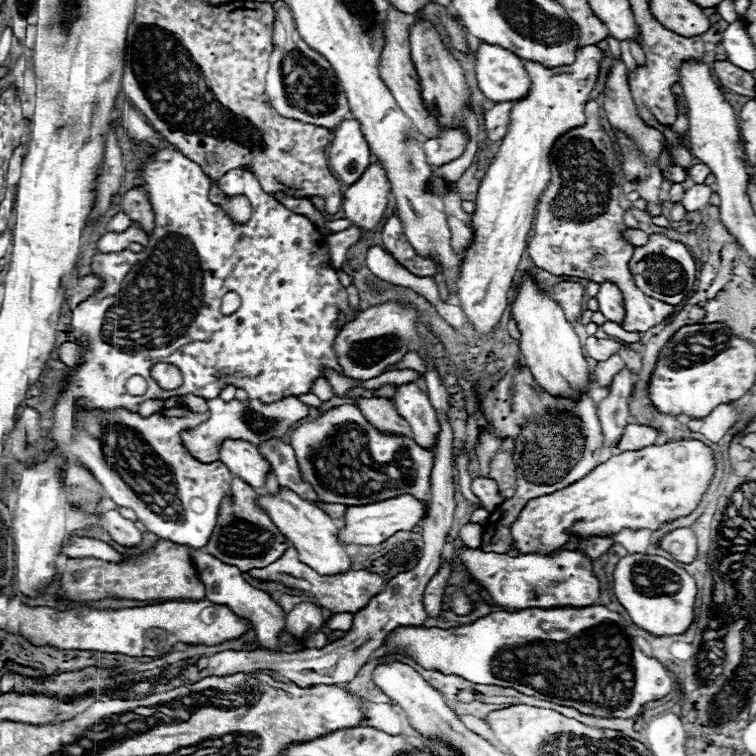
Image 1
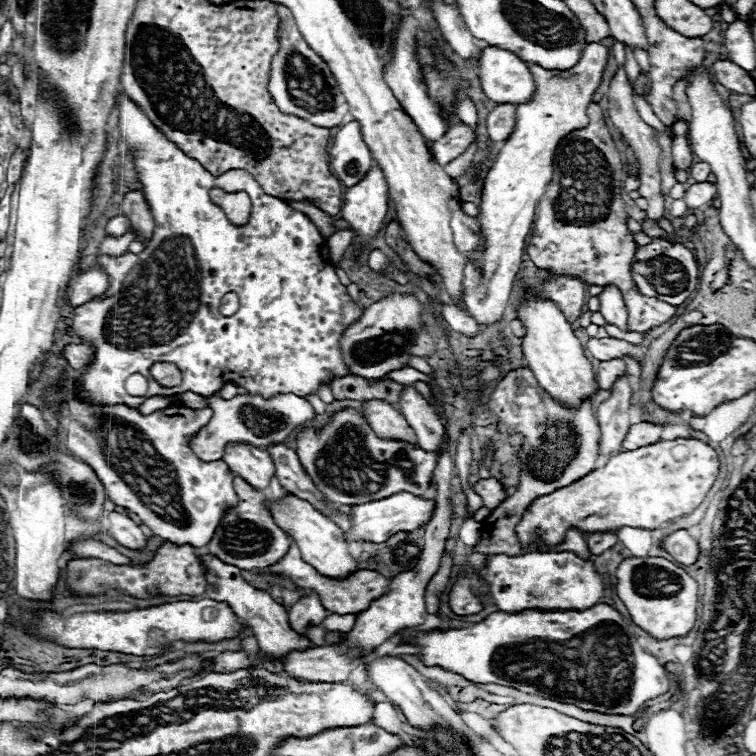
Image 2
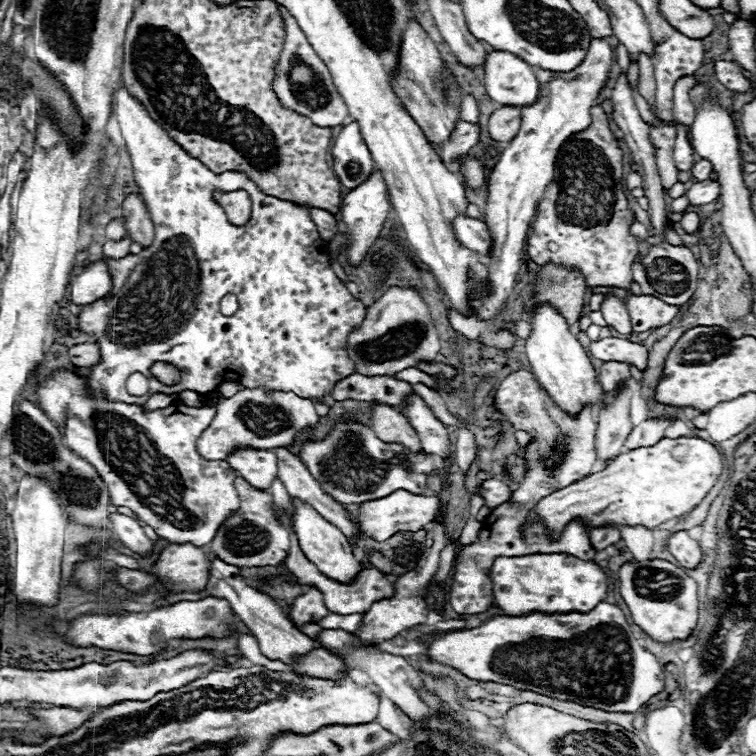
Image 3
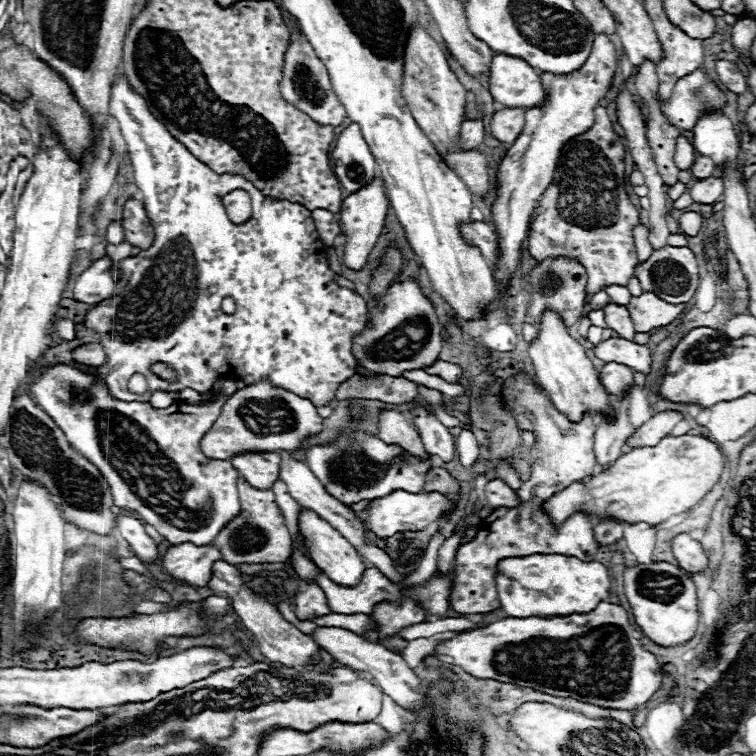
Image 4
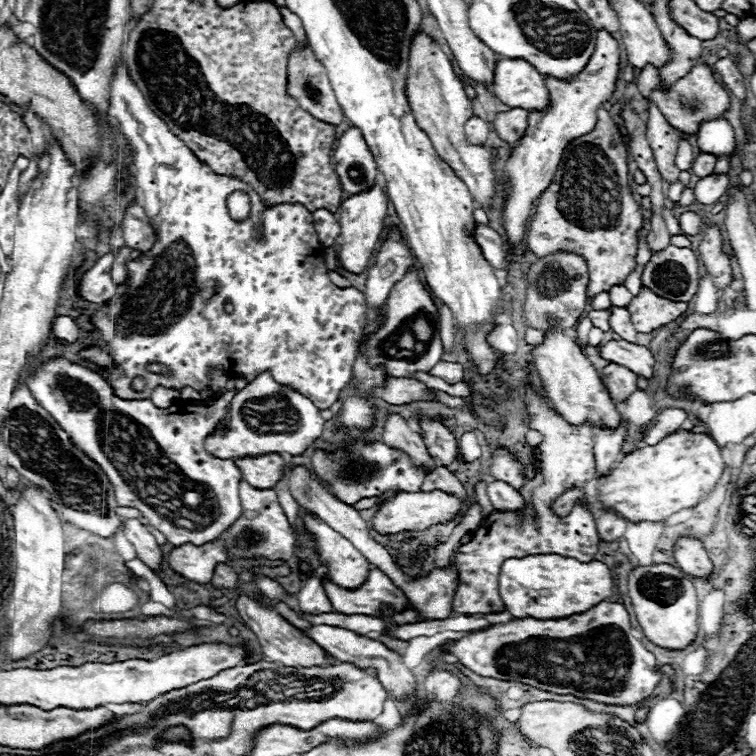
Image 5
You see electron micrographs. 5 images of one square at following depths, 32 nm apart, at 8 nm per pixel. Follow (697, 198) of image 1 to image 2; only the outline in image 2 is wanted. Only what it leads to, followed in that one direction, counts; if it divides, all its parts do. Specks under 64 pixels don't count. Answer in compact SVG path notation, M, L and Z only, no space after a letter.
M696 182L694 186L690 186L684 194L684 200L688 204L688 208L702 208L706 204L712 202L712 198L718 194L716 184L710 182Z

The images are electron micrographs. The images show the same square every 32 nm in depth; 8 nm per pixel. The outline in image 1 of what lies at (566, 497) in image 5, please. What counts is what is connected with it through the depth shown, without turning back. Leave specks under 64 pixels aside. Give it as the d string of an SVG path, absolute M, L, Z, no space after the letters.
M674 440L622 452L572 486L530 500L512 526L514 544L520 554L554 554L568 542L570 532L590 538L612 536L622 528L658 530L660 524L690 514L702 502L714 472L714 452L700 440Z

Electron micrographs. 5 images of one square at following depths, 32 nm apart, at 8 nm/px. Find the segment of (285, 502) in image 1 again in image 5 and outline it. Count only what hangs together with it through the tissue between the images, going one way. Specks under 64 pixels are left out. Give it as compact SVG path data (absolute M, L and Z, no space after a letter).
M306 516L304 528L316 542L316 550L322 562L328 562L330 580L342 588L358 588L366 582L370 562L336 530L318 522L314 516Z

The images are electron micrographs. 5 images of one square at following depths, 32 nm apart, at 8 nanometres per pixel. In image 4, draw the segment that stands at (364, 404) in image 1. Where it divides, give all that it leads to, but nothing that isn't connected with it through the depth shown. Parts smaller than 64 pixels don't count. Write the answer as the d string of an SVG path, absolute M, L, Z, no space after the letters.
M384 410L380 414L380 434L378 436L380 440L388 444L402 446L416 458L422 458L422 460L428 458L428 452L424 450L420 434L410 426L410 422L400 412Z

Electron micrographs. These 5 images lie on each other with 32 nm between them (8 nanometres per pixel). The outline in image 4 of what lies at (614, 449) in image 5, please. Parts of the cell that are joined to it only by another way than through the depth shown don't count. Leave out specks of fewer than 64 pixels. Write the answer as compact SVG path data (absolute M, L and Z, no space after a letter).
M628 396L614 404L614 408L616 408L614 424L606 424L602 420L596 428L594 450L596 450L596 462L602 466L602 470L606 470L616 458L620 458L620 454L624 452L626 438L632 434L632 424L626 416L626 402L628 402Z

